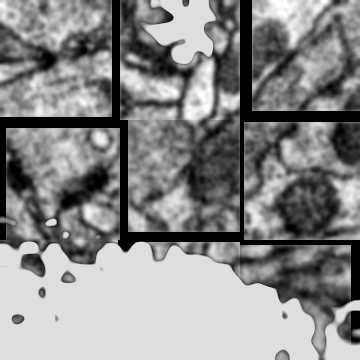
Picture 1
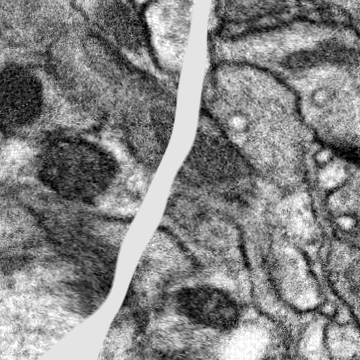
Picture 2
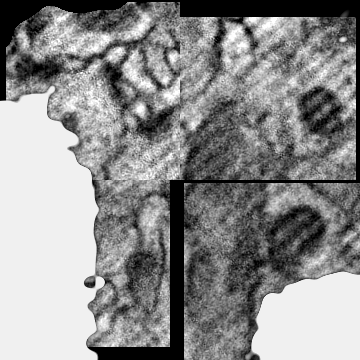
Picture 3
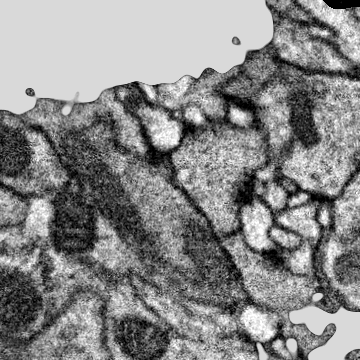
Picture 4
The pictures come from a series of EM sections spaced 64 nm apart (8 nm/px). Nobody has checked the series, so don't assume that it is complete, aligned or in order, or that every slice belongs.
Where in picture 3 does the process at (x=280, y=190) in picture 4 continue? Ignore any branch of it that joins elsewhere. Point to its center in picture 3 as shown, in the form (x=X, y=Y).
(x=141, y=107)

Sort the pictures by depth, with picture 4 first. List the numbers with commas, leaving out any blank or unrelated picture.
4, 3, 2, 1

